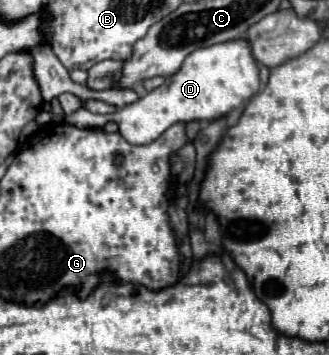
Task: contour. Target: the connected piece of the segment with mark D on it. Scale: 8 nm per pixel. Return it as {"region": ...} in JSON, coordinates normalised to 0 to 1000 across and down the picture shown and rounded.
{"region":[[[720,110],[702,121],[660,121],[641,132],[617,132],[587,144],[550,183],[550,194],[520,211],[489,245],[453,256],[441,273],[410,290],[356,307],[337,324],[283,324],[264,307],[234,307],[222,324],[198,330],[204,346],[228,358],[277,358],[313,363],[325,341],[350,341],[362,352],[362,375],[398,408],[447,408],[483,392],[495,369],[526,358],[532,346],[574,341],[653,341],[684,330],[696,313],[726,301],[739,285],[769,273],[787,251],[787,183],[763,155],[763,132],[745,110]]]}

